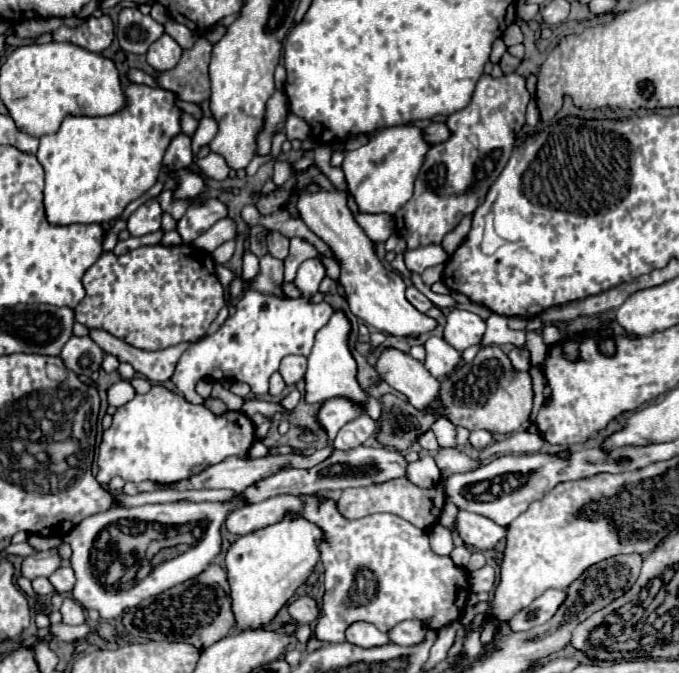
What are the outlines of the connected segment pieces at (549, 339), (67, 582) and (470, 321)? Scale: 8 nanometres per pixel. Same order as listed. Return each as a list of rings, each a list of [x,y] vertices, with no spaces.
[[[547,324],[547,326],[541,330],[541,334],[543,334],[543,340],[545,340],[547,346],[555,344],[555,342],[561,338],[561,330],[559,330],[559,326],[555,326],[555,324]]]
[[[61,566],[61,568],[57,568],[57,572],[53,572],[49,576],[49,582],[53,584],[55,592],[59,592],[61,596],[65,596],[65,594],[71,592],[71,588],[75,584],[75,574],[73,574],[73,570],[69,566],[67,568]]]
[[[453,308],[447,314],[443,338],[455,350],[463,352],[473,344],[479,344],[483,334],[485,334],[485,322],[477,314],[461,310],[461,308]]]

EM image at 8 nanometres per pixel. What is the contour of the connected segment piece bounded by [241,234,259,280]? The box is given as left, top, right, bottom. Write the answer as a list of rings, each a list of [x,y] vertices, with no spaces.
[[[249,234],[244,242],[242,255],[242,275],[243,280],[250,280],[259,274],[259,258],[249,252]]]

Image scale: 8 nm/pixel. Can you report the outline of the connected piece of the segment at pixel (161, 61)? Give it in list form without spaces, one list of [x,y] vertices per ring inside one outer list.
[[[163,34],[157,42],[149,46],[147,52],[147,62],[157,70],[157,72],[167,72],[169,68],[177,66],[177,60],[181,60],[181,46],[169,36]]]

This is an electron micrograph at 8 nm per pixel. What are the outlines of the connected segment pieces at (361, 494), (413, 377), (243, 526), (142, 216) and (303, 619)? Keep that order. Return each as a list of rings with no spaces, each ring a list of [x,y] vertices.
[[[407,478],[391,480],[385,484],[375,484],[375,486],[367,486],[367,488],[347,488],[347,490],[343,490],[341,498],[337,500],[339,512],[349,520],[357,520],[357,518],[363,518],[363,516],[375,514],[375,512],[389,512],[389,514],[397,514],[397,516],[405,518],[407,522],[411,522],[413,526],[423,528],[423,530],[433,526],[435,520],[439,520],[443,504],[445,504],[445,494],[443,494],[441,482],[435,488],[423,490],[423,488],[415,486],[413,482],[409,482]]]
[[[383,348],[375,370],[391,388],[405,394],[415,408],[425,408],[439,394],[439,382],[429,374],[425,364],[415,360],[409,352]]]
[[[275,496],[259,504],[247,504],[243,508],[233,510],[227,516],[225,526],[231,534],[247,534],[279,522],[285,512],[301,514],[303,512],[301,500],[297,496]]]
[[[147,200],[141,204],[127,220],[127,230],[131,236],[145,236],[157,232],[161,228],[161,206],[155,200]]]
[[[303,596],[303,598],[297,598],[295,602],[291,602],[289,606],[289,614],[299,622],[299,624],[313,624],[319,616],[319,608],[317,608],[317,602],[309,596]]]

